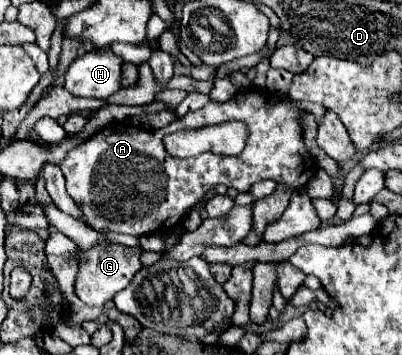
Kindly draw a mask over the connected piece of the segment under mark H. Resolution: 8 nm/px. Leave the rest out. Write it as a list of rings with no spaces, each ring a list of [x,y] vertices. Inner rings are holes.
[[[108,46],[102,50],[98,48],[92,52],[86,52],[70,64],[70,68],[66,72],[64,88],[72,96],[80,96],[80,98],[108,98],[122,88],[122,64],[124,64],[124,60],[118,54],[114,54]]]

